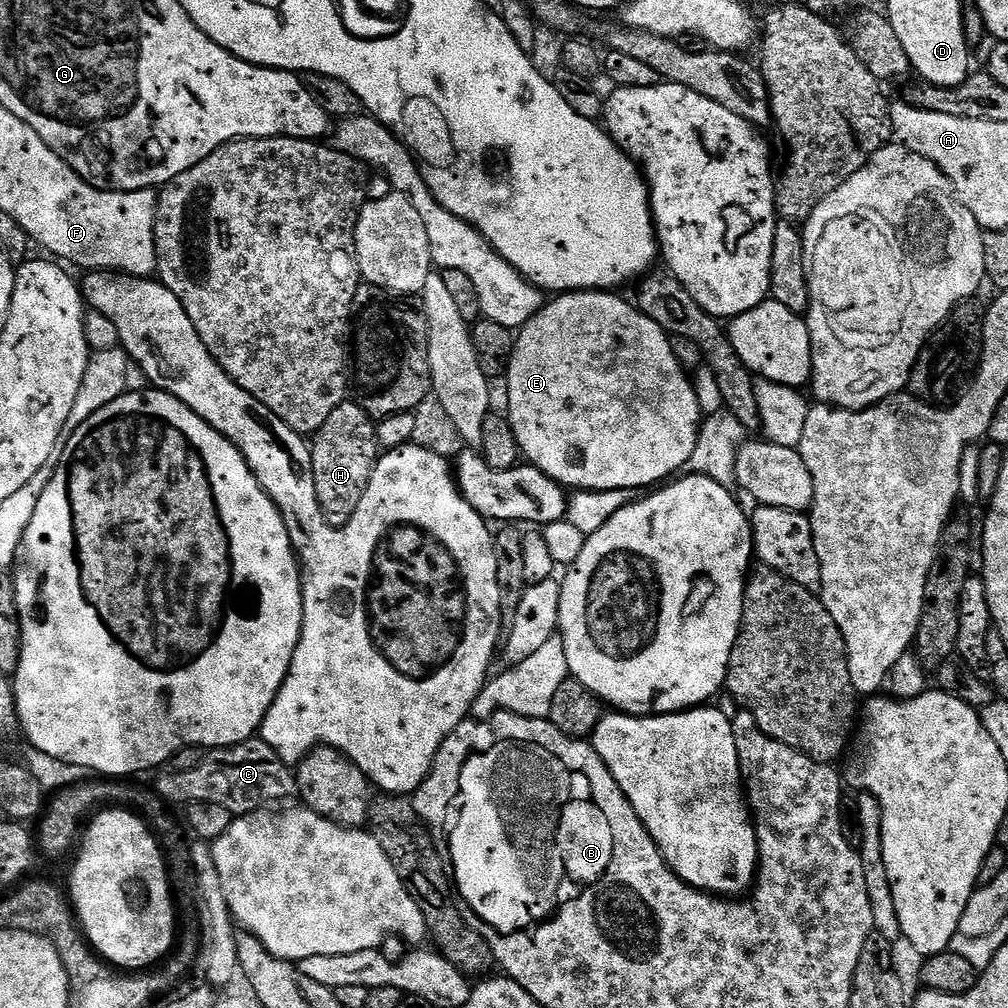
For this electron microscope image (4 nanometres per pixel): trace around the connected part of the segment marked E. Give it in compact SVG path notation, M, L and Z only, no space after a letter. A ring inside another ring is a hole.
M593 290L590 292L566 292L541 307L538 314L530 318L523 328L519 329L512 345L512 357L508 360L506 381L508 380L508 410L506 417L512 425L514 438L519 448L519 455L533 468L542 470L542 474L568 490L601 492L602 490L622 490L635 488L648 490L669 478L675 477L681 470L687 469L688 459L694 454L694 446L698 442L702 411L700 412L700 396L691 384L689 373L674 358L672 341L667 332L658 326L646 314L642 314L635 303L623 300L612 290Z

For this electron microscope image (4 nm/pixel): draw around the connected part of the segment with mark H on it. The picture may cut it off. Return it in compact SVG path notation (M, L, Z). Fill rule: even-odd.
M349 398L340 403L338 410L330 413L330 418L326 418L311 437L314 490L324 521L330 526L344 528L354 510L358 510L362 494L366 494L366 486L382 452L380 443L376 441L376 425L377 421L370 413L355 399Z

